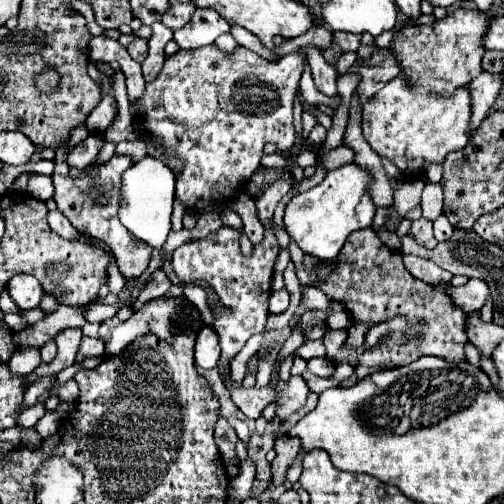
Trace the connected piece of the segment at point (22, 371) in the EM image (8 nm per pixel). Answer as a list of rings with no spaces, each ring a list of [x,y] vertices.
[[[25,347],[25,349],[17,349],[15,355],[11,357],[11,375],[27,375],[31,373],[35,367],[41,365],[41,355],[39,349],[35,347]]]

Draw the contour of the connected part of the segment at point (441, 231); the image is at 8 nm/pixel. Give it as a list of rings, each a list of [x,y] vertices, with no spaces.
[[[441,215],[441,217],[437,217],[435,221],[433,221],[433,233],[435,233],[435,239],[437,241],[447,241],[449,239],[449,221],[447,221],[447,217],[445,215]]]

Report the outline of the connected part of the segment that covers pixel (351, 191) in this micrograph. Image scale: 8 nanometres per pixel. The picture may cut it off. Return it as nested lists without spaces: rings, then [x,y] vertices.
[[[355,163],[329,171],[317,187],[295,195],[285,205],[285,215],[283,215],[285,231],[299,245],[303,253],[309,253],[321,261],[335,259],[343,243],[347,241],[349,233],[371,227],[373,223],[375,205],[367,191],[369,183],[371,175],[361,167],[357,167]]]

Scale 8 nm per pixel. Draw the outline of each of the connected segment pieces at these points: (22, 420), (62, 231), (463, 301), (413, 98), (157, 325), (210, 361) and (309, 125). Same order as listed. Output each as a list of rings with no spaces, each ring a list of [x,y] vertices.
[[[29,407],[29,409],[25,409],[25,411],[17,417],[15,427],[19,427],[19,429],[29,429],[29,427],[33,427],[33,425],[41,419],[43,413],[45,413],[45,409],[33,409],[33,407]]]
[[[57,209],[49,211],[47,223],[49,223],[49,227],[51,227],[57,235],[61,235],[61,237],[65,237],[65,239],[79,239],[79,231],[73,229],[73,227],[69,225],[69,221],[65,221],[65,217],[63,217]]]
[[[469,279],[461,287],[449,287],[447,295],[451,297],[451,303],[455,307],[459,307],[465,313],[473,313],[473,311],[479,311],[483,307],[483,303],[489,295],[489,287],[485,281]]]
[[[403,75],[391,79],[373,101],[363,109],[363,137],[375,153],[387,157],[401,171],[401,179],[421,177],[431,163],[443,163],[451,151],[467,145],[467,127],[471,117],[469,89],[457,89],[457,95],[439,99],[429,93],[413,93]]]
[[[175,297],[175,299],[153,299],[149,303],[145,303],[139,311],[135,311],[127,321],[119,323],[113,329],[113,337],[111,341],[105,345],[107,355],[109,353],[121,353],[121,349],[125,349],[125,345],[129,345],[129,341],[133,341],[135,337],[141,335],[157,335],[163,341],[171,341],[175,337],[173,333],[173,325],[169,325],[169,313],[173,313],[173,305],[177,305],[177,301],[181,301],[183,297]]]
[[[203,327],[197,333],[197,341],[195,341],[195,363],[203,369],[213,369],[217,367],[219,361],[219,341],[217,341],[217,333],[213,333],[211,327]]]
[[[303,113],[301,115],[301,125],[303,125],[303,129],[301,129],[301,137],[303,137],[303,141],[309,137],[309,133],[311,133],[311,129],[317,125],[317,119],[315,119],[315,115],[311,115],[311,113]]]

